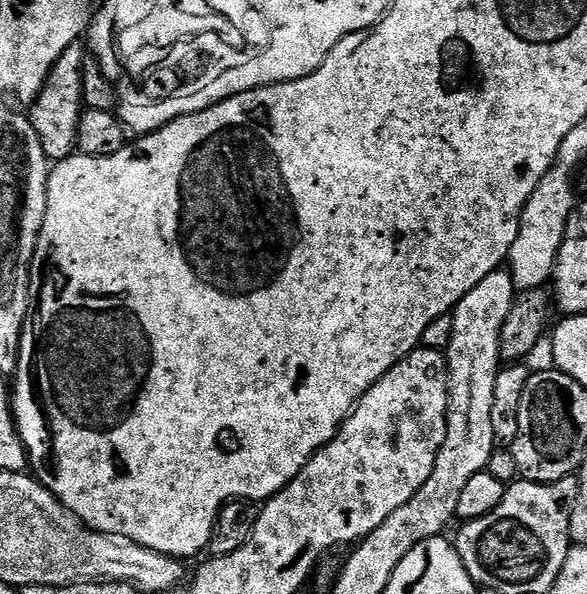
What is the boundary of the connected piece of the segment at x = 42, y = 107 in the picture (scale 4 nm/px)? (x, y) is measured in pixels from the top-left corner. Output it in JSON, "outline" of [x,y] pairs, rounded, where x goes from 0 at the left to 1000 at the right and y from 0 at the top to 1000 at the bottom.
{"outline":[[[136,69],[124,71],[121,81],[111,82],[107,94],[94,101],[66,162],[46,185],[53,215],[60,215],[60,229],[66,229],[66,242],[73,242],[77,264],[90,276],[106,273],[109,266],[119,266],[131,251],[135,202],[145,175],[141,168],[141,108],[147,96],[147,79]]]}

